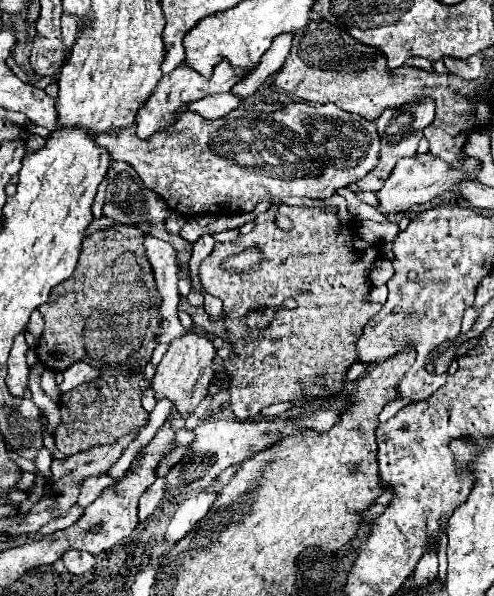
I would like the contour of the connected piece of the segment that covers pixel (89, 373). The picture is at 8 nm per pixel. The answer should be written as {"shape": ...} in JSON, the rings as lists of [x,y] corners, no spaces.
{"shape":[[[76,361],[72,367],[68,367],[64,371],[64,381],[60,385],[60,391],[72,391],[74,387],[78,387],[82,383],[94,381],[98,375],[100,375],[98,367],[92,367],[86,361]]]}

